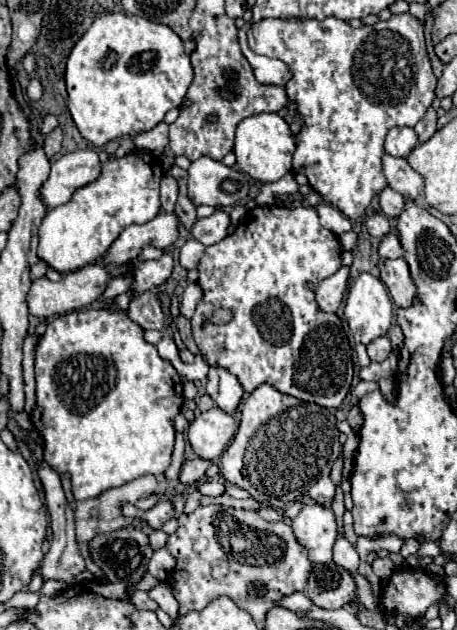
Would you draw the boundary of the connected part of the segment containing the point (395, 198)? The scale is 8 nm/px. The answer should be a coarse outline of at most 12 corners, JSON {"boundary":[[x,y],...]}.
{"boundary":[[391,186],[379,192],[379,210],[397,218],[405,198]]}

